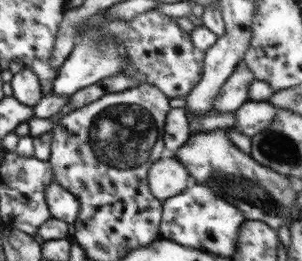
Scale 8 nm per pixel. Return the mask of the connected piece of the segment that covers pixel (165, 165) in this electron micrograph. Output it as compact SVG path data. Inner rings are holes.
M164 156L149 169L149 187L154 197L164 202L166 199L181 195L191 186L191 175L176 157Z

